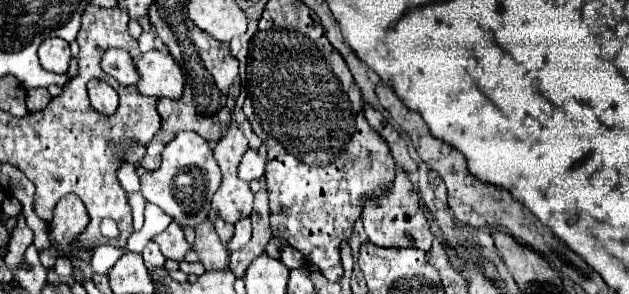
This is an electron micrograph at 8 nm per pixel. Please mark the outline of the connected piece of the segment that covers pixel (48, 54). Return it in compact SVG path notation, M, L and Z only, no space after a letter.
M53 37L53 39L45 39L43 45L39 47L39 59L41 65L51 71L51 73L67 73L69 61L71 61L71 53L69 53L69 43Z

